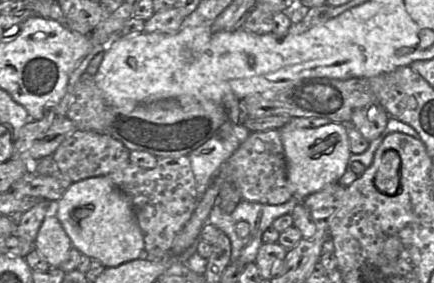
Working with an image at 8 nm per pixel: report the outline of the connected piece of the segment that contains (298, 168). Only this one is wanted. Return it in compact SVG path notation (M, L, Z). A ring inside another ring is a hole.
M330 123L317 129L287 129L285 125L279 134L287 161L287 178L295 198L319 192L338 182L345 173L351 153L344 124Z

